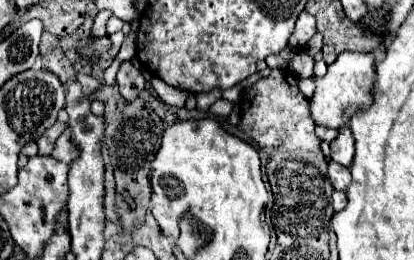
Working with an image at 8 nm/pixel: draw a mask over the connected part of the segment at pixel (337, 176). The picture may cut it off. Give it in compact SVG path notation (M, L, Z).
M330 161L328 163L328 179L330 179L334 189L346 191L346 187L350 185L350 171L346 167L340 167L338 163Z

